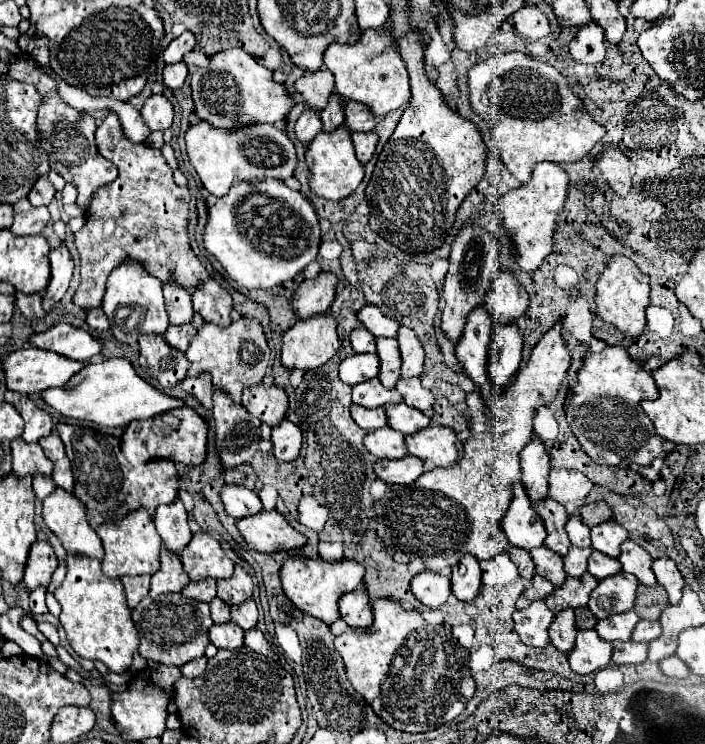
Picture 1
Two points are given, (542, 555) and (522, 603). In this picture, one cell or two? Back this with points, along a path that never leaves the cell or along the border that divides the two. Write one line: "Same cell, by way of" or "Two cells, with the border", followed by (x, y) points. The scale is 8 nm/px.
Two cells, with the border (536, 574), (540, 575), (541, 577), (544, 577), (545, 579), (549, 579), (549, 581), (551, 581), (551, 583), (553, 583), (553, 585), (556, 588)

